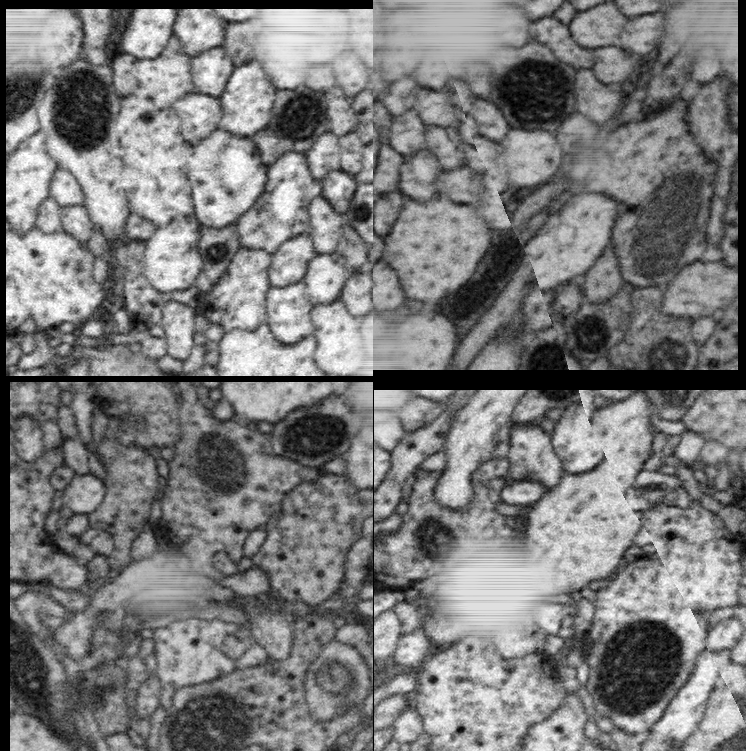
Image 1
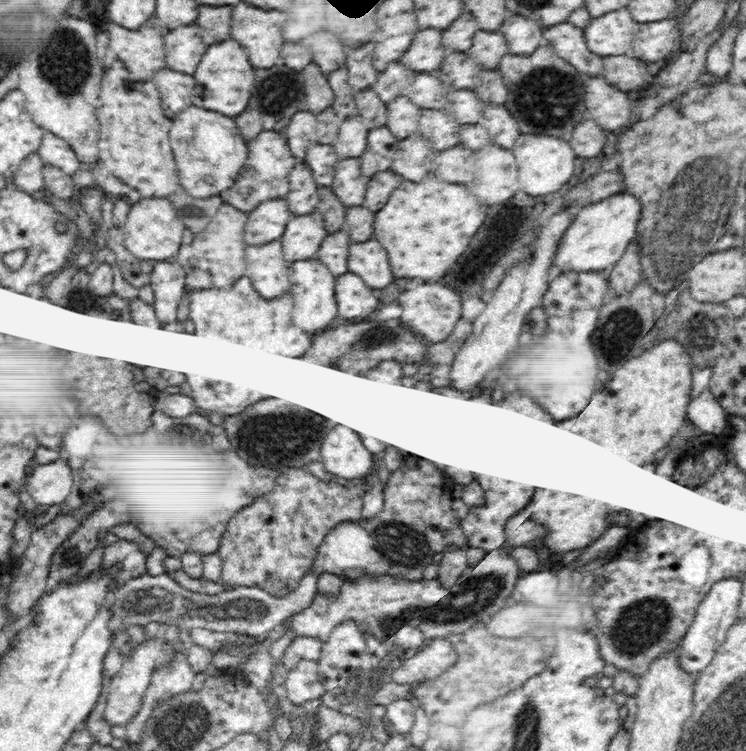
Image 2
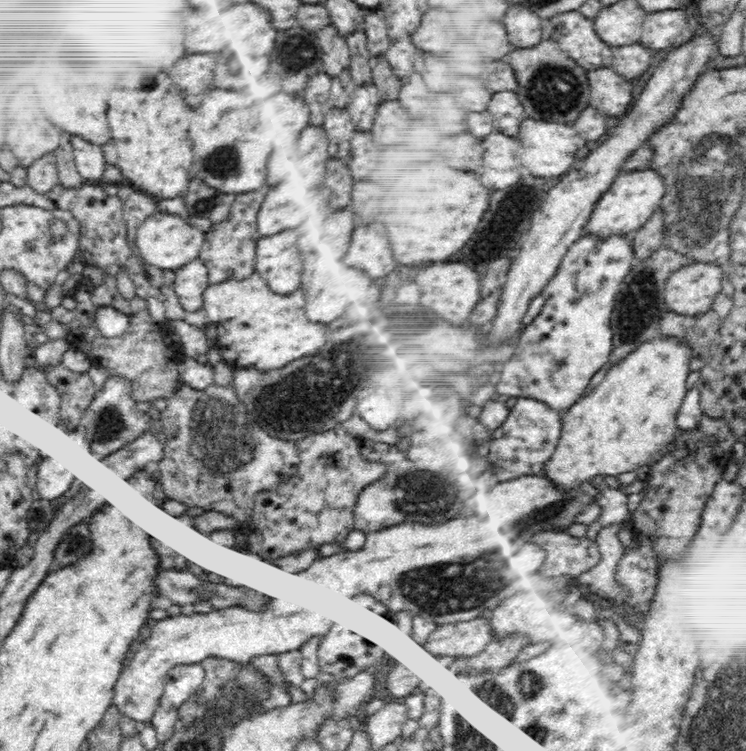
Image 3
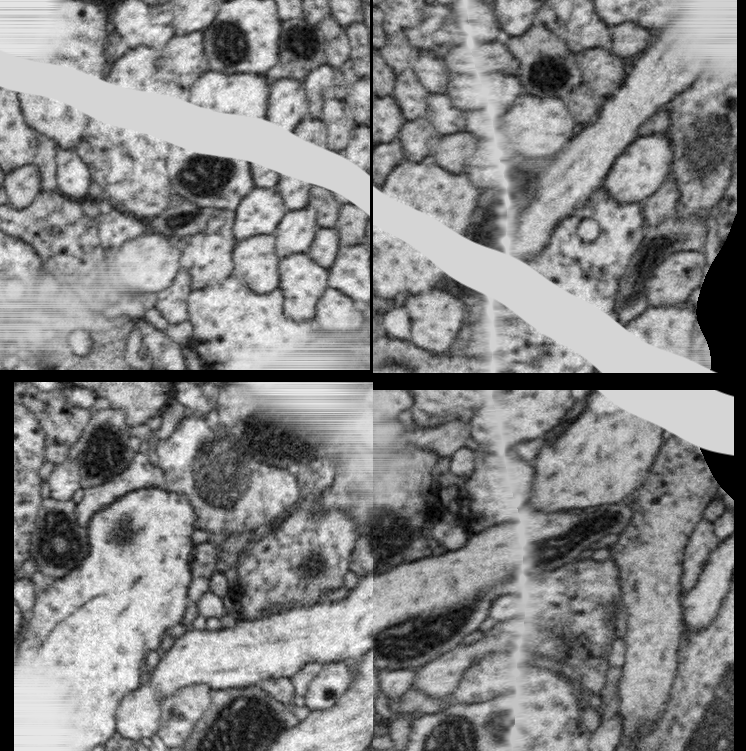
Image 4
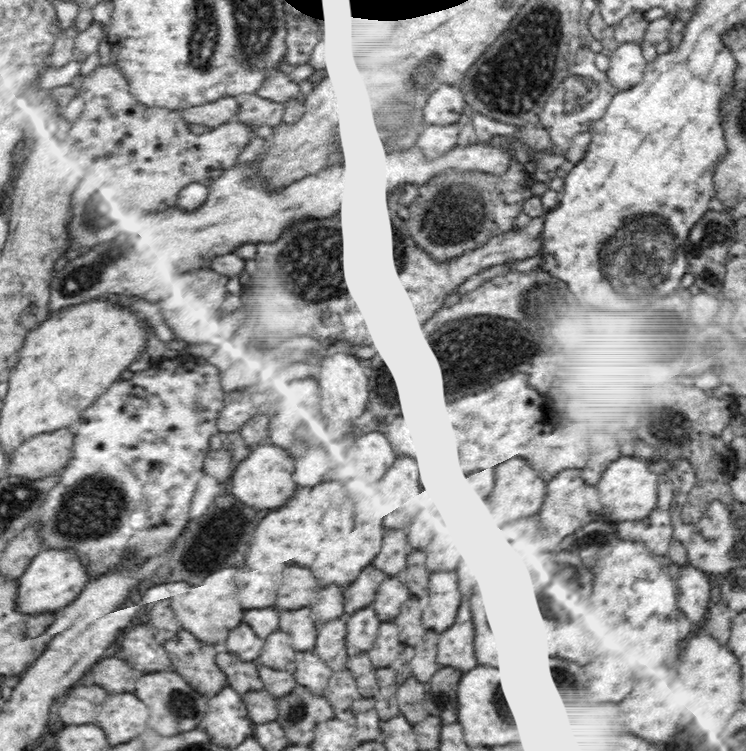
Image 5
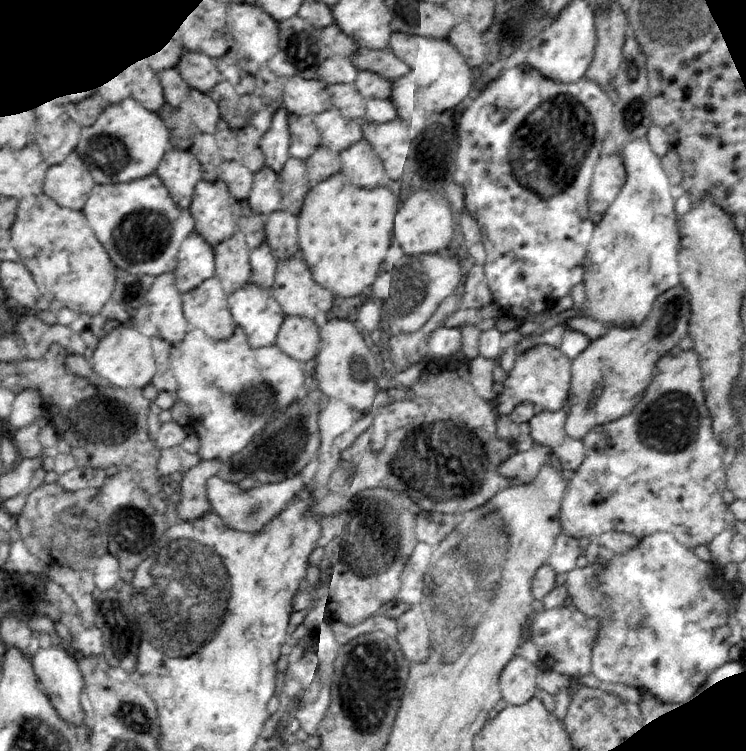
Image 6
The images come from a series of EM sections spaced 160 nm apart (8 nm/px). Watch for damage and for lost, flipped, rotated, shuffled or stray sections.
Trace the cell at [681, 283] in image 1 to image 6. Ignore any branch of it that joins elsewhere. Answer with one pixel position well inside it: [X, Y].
[610, 172]

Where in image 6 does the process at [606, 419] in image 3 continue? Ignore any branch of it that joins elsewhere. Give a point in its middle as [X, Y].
[632, 260]

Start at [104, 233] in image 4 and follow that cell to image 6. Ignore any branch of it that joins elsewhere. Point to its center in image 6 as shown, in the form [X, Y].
[91, 328]

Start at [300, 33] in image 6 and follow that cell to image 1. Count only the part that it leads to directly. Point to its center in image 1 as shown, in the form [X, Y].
[434, 72]

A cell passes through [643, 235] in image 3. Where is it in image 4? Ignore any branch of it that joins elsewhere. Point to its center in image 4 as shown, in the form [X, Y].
[658, 209]

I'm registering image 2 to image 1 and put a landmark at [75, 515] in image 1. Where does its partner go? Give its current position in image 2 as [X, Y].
[44, 510]

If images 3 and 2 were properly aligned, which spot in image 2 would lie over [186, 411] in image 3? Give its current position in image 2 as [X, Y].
[160, 436]

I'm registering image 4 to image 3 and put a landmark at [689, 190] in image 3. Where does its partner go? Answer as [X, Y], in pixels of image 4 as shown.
[683, 177]

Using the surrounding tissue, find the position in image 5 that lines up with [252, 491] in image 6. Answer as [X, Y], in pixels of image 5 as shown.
[531, 328]

